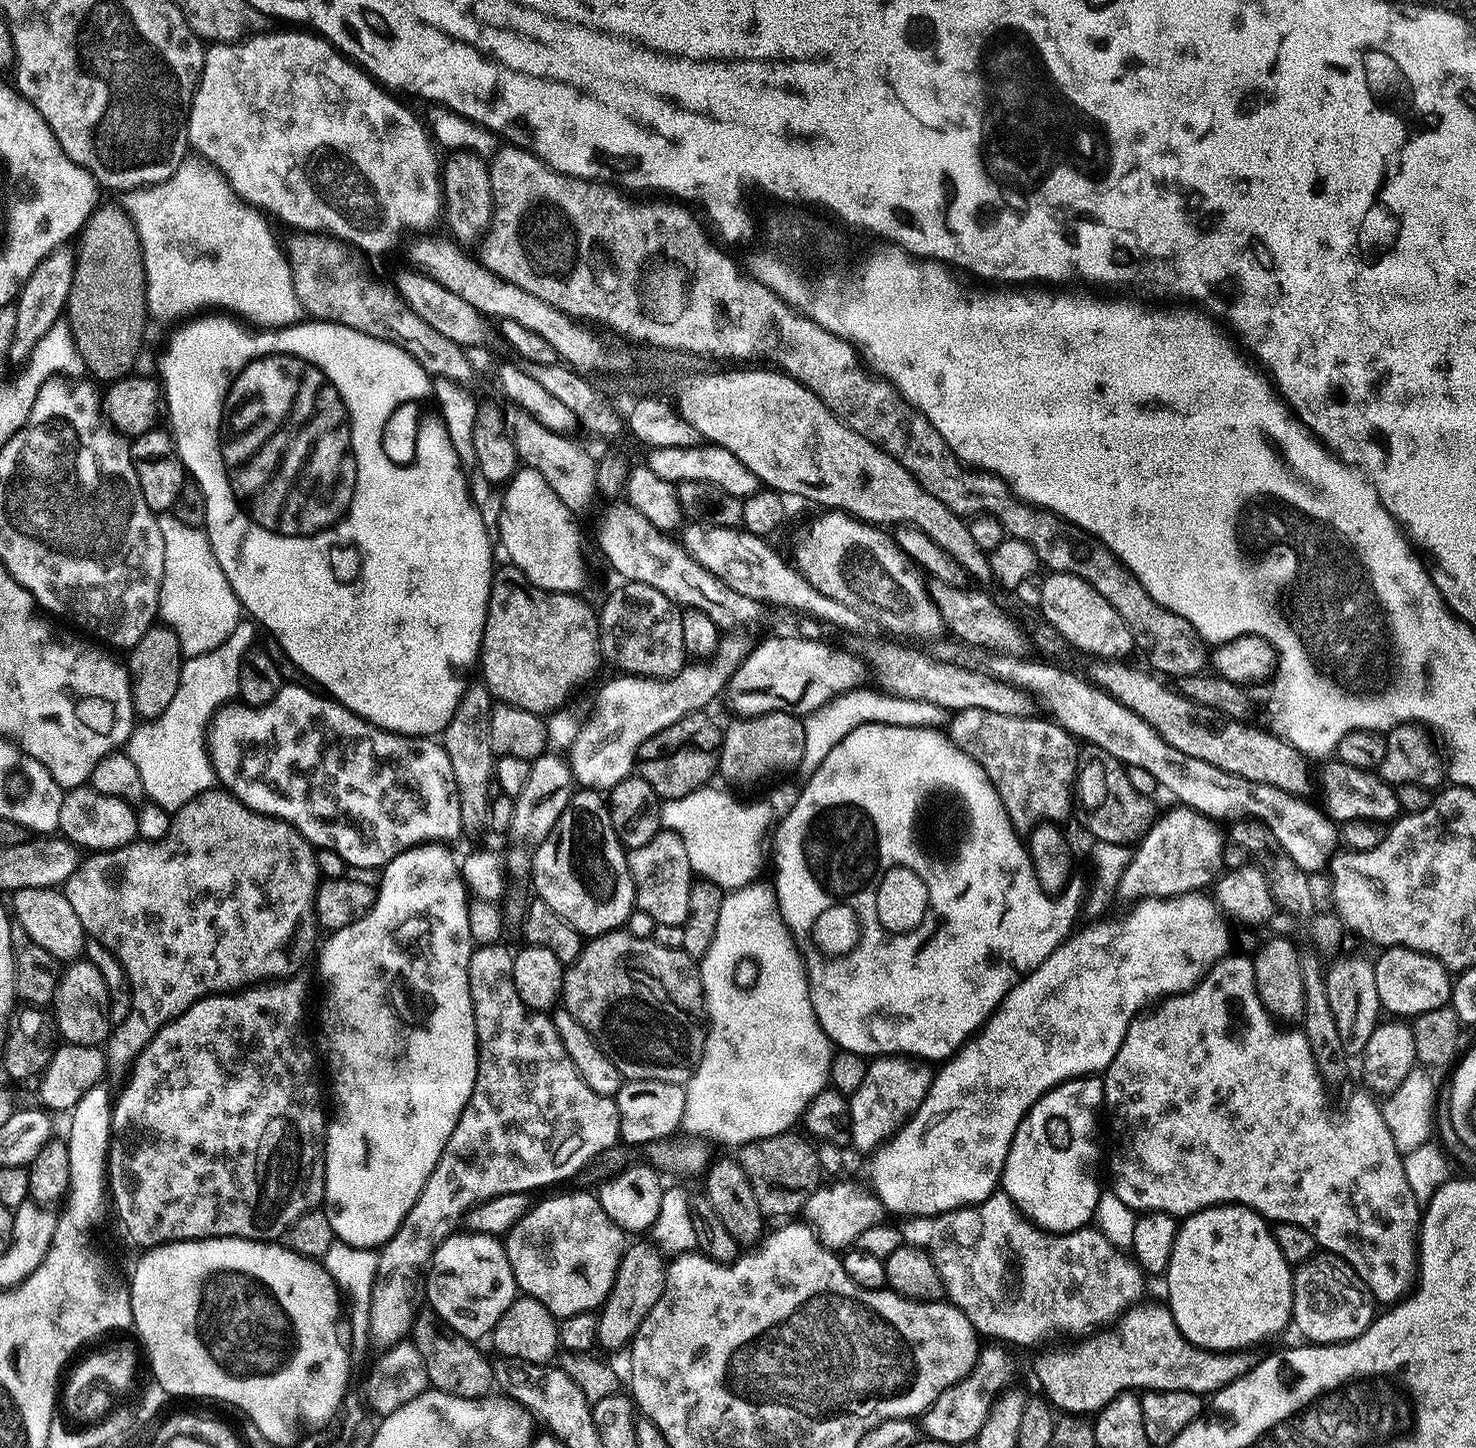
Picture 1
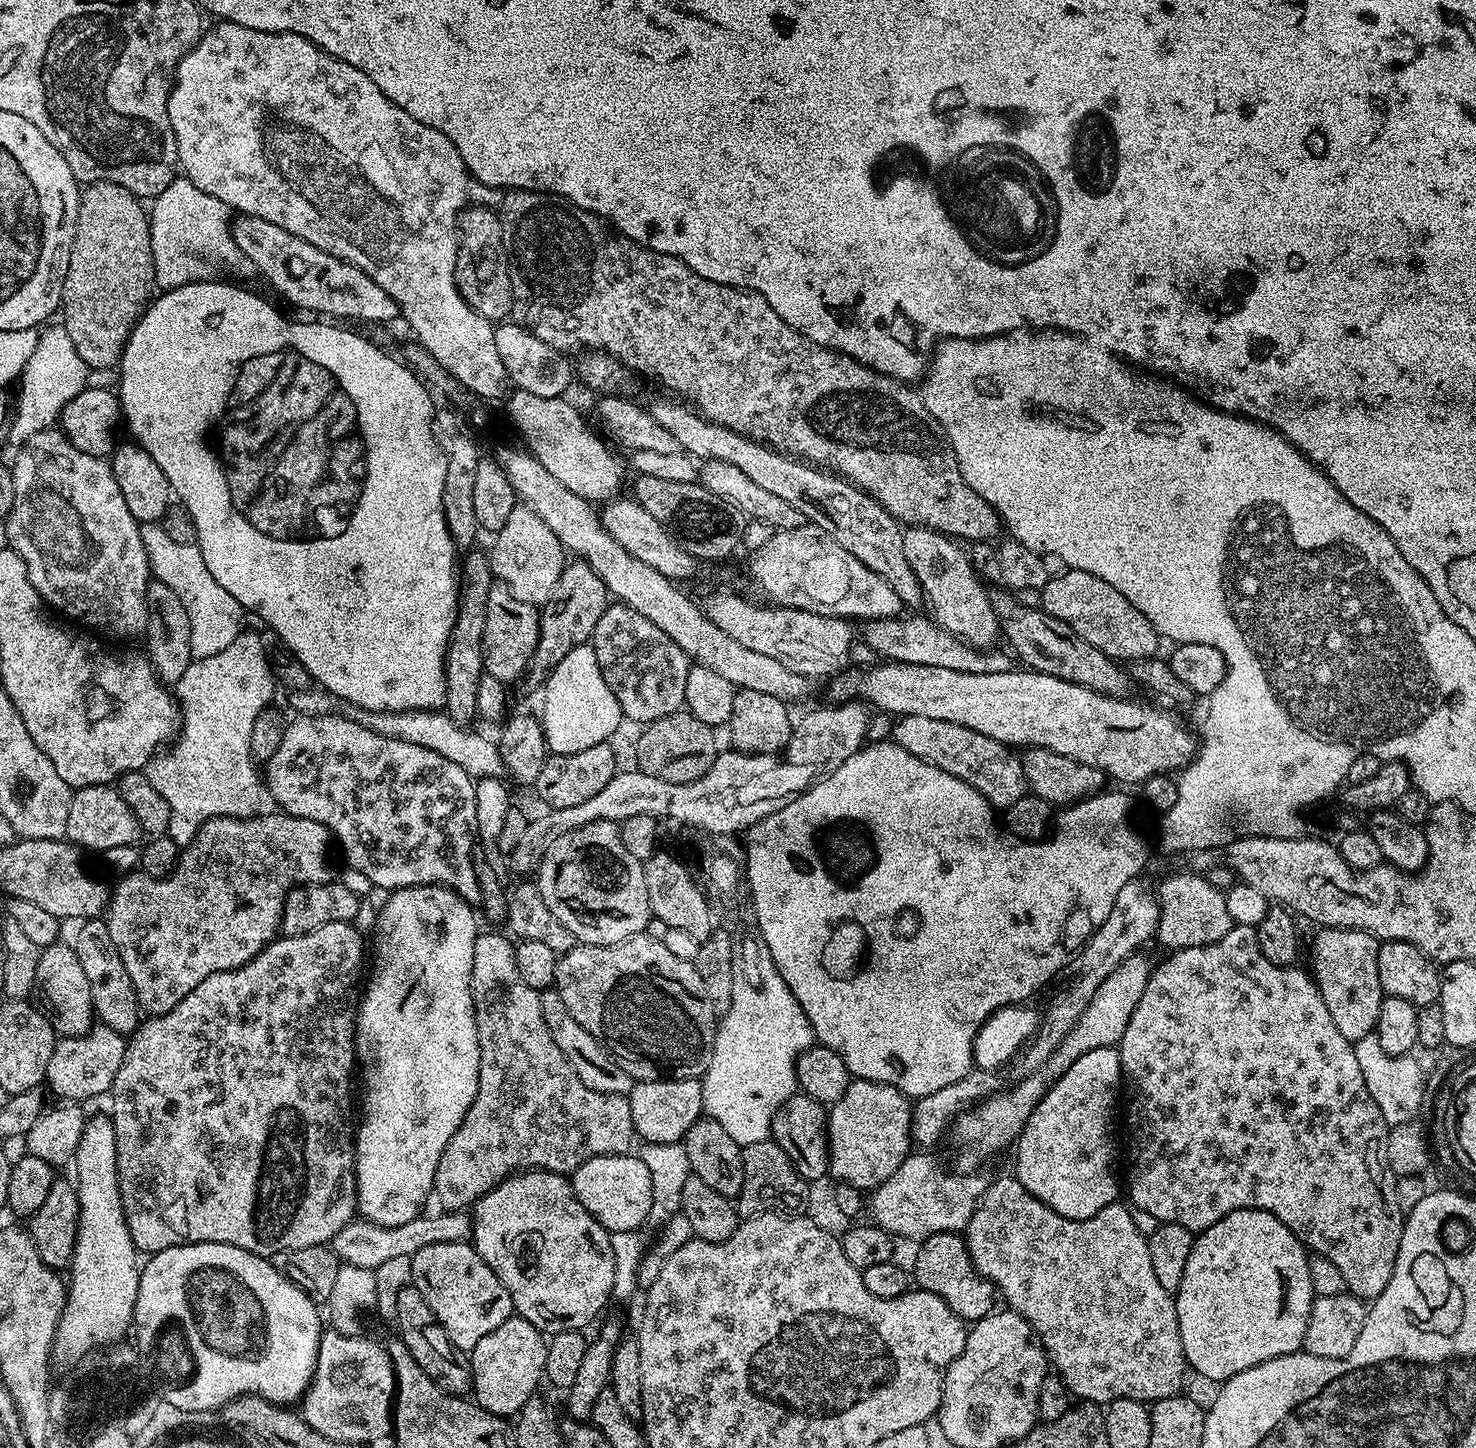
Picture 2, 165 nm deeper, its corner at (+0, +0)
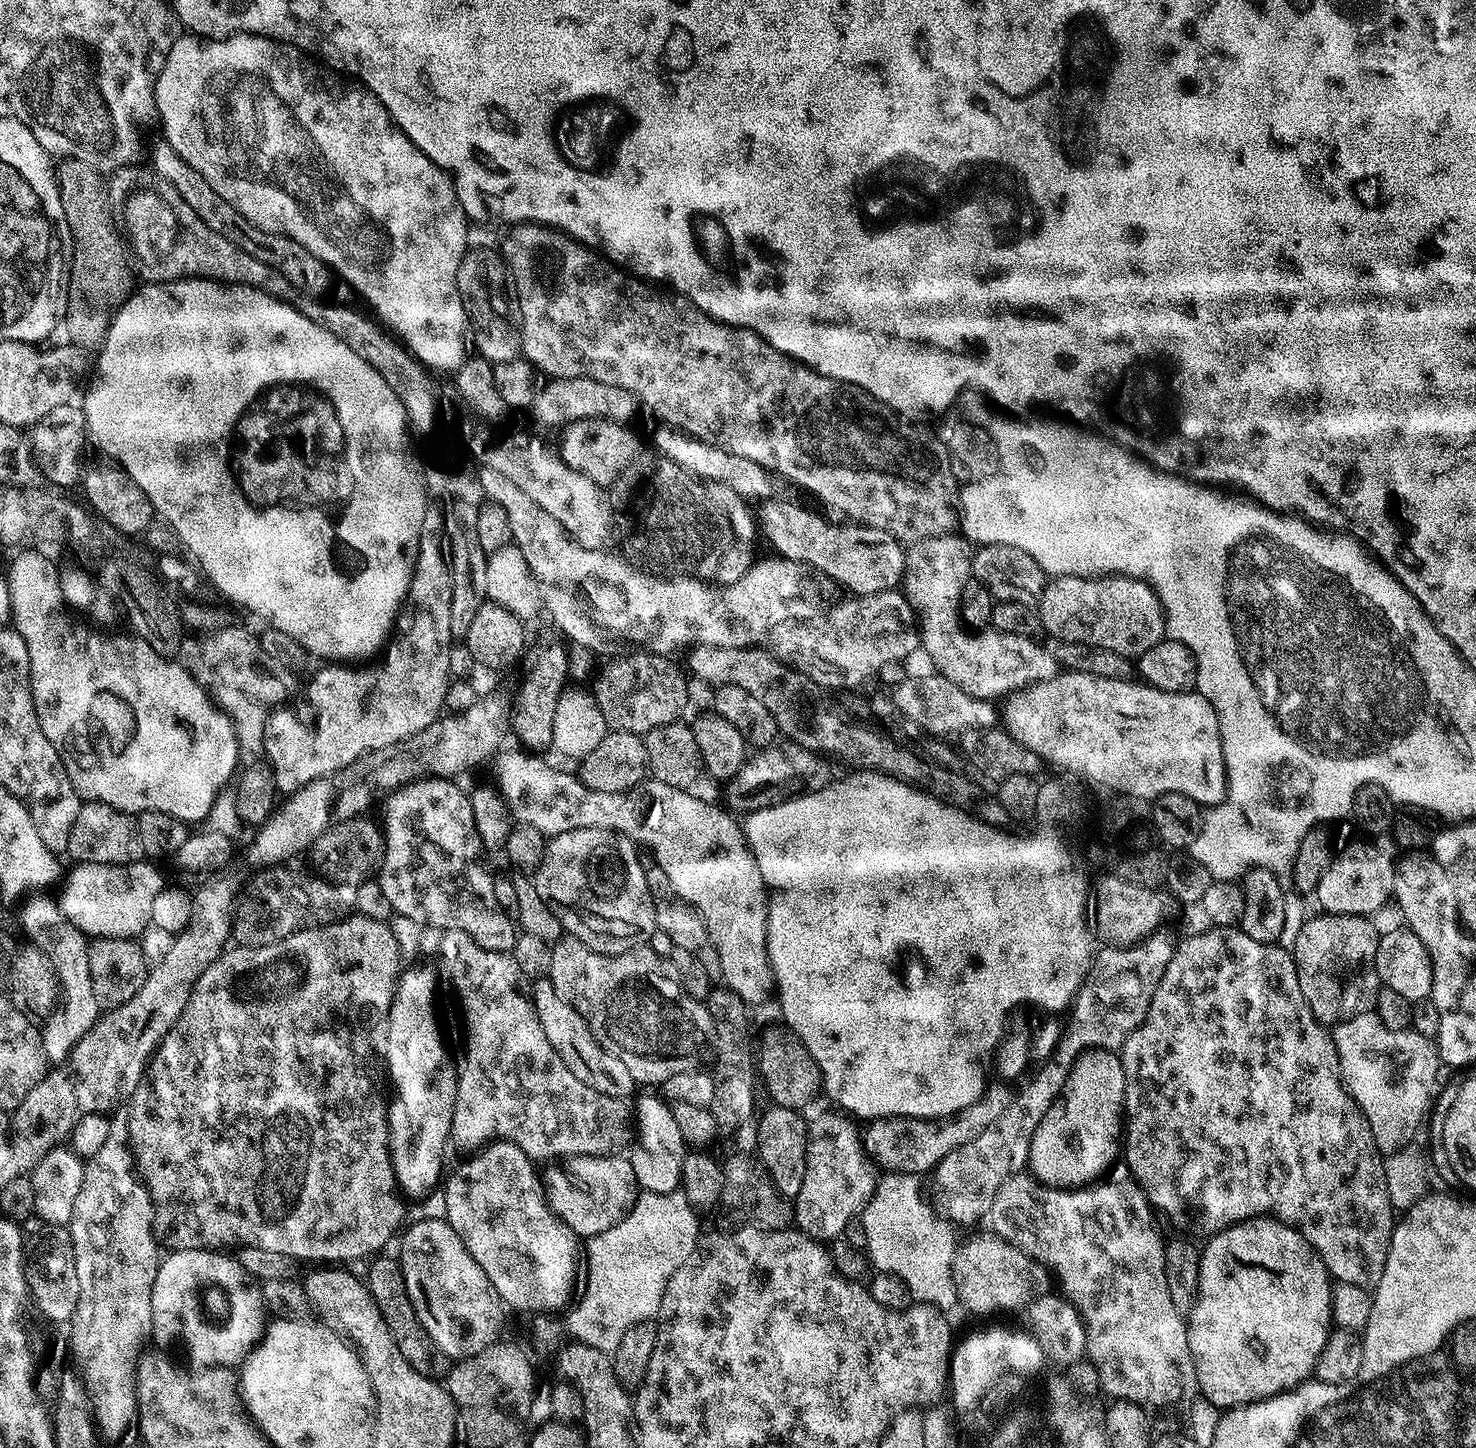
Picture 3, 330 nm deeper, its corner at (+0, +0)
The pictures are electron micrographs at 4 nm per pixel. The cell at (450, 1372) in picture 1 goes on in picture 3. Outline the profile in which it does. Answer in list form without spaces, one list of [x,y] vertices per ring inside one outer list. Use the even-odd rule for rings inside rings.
[[[380,1254],[373,1259],[377,1260],[368,1268],[366,1283],[374,1302],[378,1302],[378,1308],[382,1310],[382,1316],[386,1318],[386,1324],[390,1326],[392,1336],[396,1339],[396,1345],[402,1350],[404,1357],[412,1363],[412,1367],[417,1368],[423,1376],[447,1377],[450,1371],[449,1357],[445,1356],[432,1343],[428,1333],[424,1330],[424,1325],[416,1317],[412,1299],[406,1290],[406,1282],[400,1269],[399,1259],[395,1255],[384,1255],[388,1254]]]

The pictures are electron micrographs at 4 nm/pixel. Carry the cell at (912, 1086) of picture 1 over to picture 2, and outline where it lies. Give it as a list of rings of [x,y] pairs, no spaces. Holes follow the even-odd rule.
[[[853,1079],[846,1094],[828,1112],[828,1167],[837,1181],[861,1190],[871,1190],[881,1184],[910,1155],[912,1139],[912,1105],[909,1097],[903,1096],[894,1086],[869,1080]]]

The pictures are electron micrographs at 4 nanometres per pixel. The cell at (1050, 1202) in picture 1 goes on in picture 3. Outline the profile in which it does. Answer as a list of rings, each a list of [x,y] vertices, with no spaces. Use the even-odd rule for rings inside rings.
[[[1104,1048],[1082,1052],[1064,1089],[1034,1130],[1027,1162],[1031,1175],[1050,1188],[1075,1190],[1097,1183],[1122,1148],[1125,1090],[1126,1078],[1116,1052]]]

